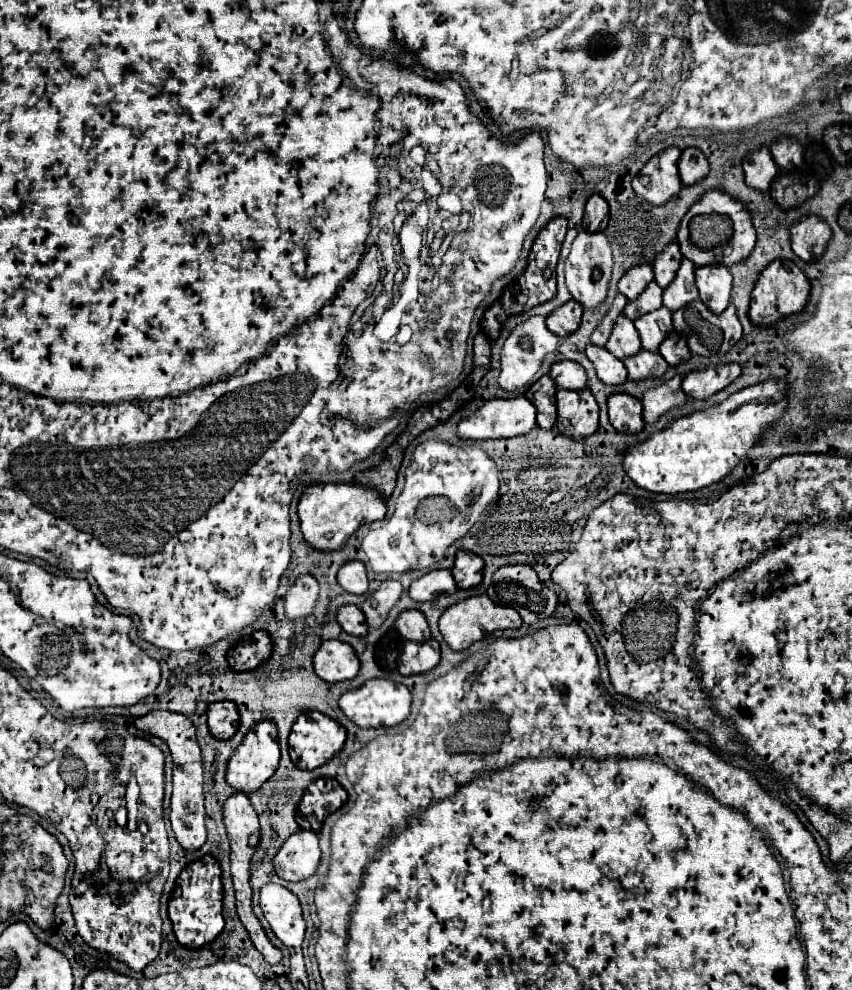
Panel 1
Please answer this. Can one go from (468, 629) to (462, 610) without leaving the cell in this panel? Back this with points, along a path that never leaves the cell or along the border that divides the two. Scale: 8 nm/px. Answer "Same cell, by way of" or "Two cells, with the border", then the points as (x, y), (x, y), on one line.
Same cell, by way of (463, 620)

